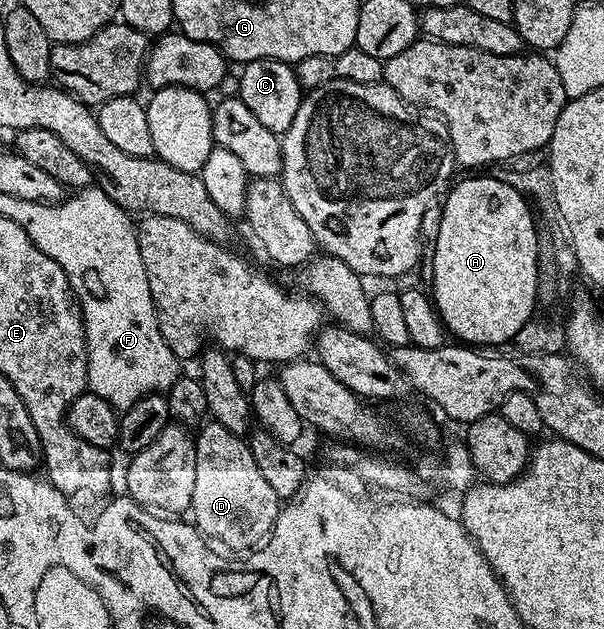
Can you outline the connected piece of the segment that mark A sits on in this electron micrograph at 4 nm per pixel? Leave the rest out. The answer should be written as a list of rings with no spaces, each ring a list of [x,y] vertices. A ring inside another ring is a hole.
[[[492,174],[477,176],[474,180],[461,180],[448,189],[444,197],[445,209],[441,212],[441,221],[437,224],[437,241],[433,244],[433,288],[431,299],[437,305],[437,313],[441,316],[441,323],[450,333],[458,336],[458,341],[469,346],[485,346],[481,344],[501,344],[504,340],[512,341],[526,323],[533,317],[537,308],[537,221],[535,213],[526,197],[519,190],[507,186],[496,180]]]

